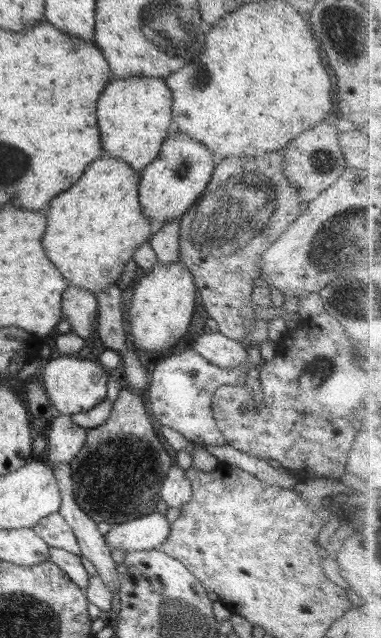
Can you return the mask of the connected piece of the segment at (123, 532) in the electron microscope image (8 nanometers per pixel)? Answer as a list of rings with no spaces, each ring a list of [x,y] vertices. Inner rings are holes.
[[[154,510],[152,514],[141,515],[138,518],[116,524],[105,536],[107,546],[122,551],[159,550],[160,546],[170,537],[171,522],[166,515]]]

